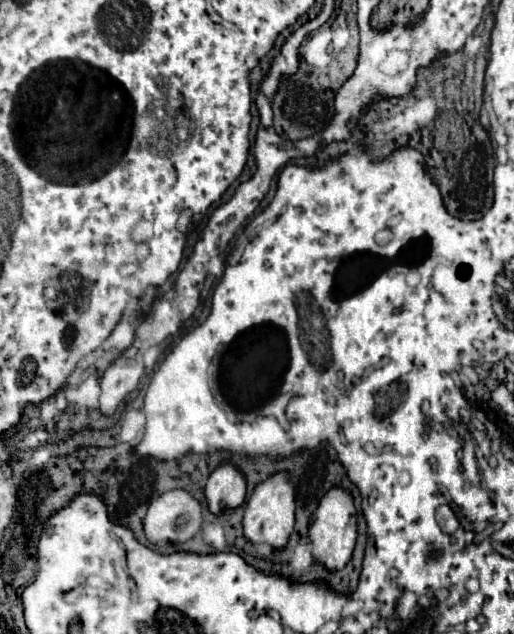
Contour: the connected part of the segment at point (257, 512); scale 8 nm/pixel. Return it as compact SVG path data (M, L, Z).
M276 474L264 482L260 482L250 496L242 520L244 538L252 544L268 544L270 548L286 548L288 538L294 530L294 488L288 474Z

